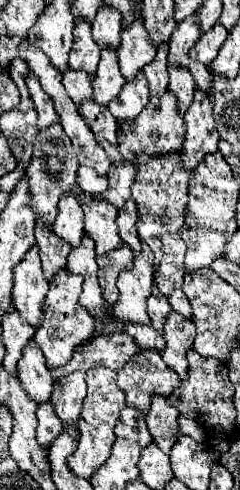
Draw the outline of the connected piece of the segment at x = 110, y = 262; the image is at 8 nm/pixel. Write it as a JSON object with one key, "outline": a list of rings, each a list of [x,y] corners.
{"outline":[[[123,245],[119,251],[113,251],[109,255],[97,256],[99,265],[99,283],[103,289],[103,297],[107,303],[117,303],[119,289],[117,289],[117,277],[121,271],[133,267],[133,255],[127,245]]]}

